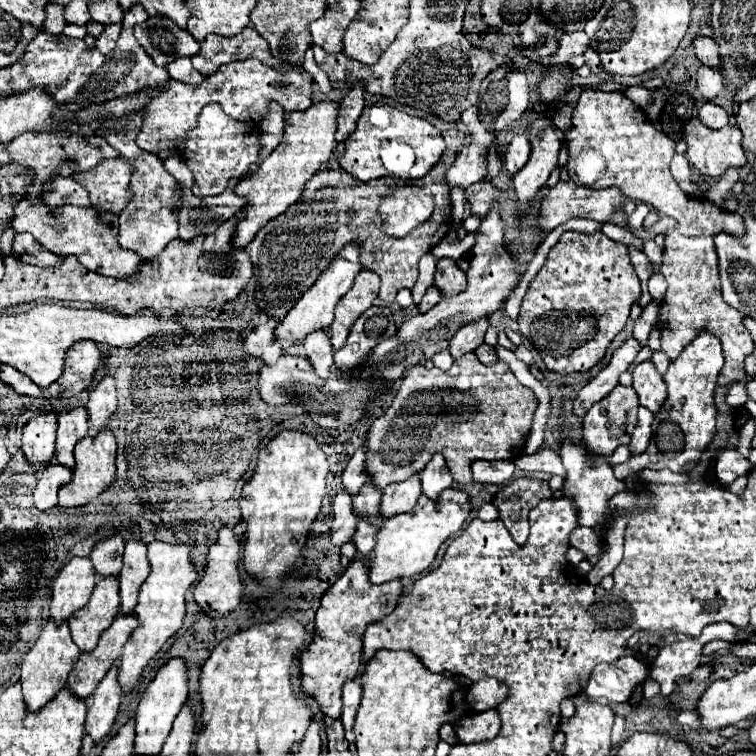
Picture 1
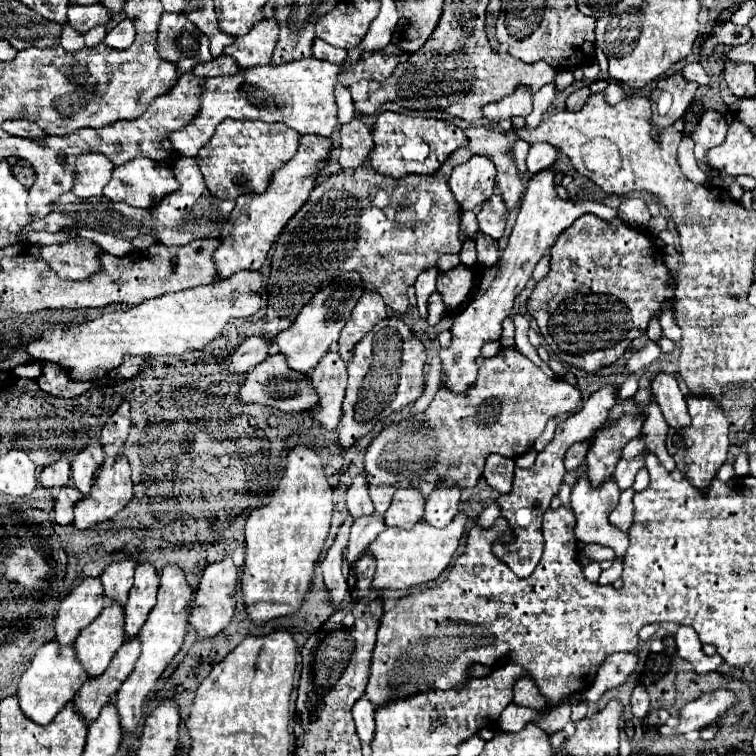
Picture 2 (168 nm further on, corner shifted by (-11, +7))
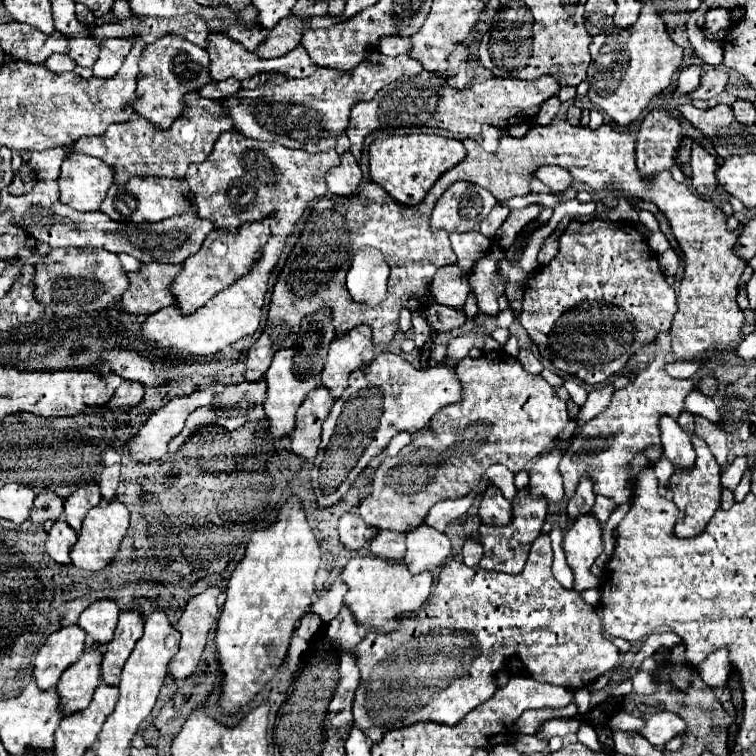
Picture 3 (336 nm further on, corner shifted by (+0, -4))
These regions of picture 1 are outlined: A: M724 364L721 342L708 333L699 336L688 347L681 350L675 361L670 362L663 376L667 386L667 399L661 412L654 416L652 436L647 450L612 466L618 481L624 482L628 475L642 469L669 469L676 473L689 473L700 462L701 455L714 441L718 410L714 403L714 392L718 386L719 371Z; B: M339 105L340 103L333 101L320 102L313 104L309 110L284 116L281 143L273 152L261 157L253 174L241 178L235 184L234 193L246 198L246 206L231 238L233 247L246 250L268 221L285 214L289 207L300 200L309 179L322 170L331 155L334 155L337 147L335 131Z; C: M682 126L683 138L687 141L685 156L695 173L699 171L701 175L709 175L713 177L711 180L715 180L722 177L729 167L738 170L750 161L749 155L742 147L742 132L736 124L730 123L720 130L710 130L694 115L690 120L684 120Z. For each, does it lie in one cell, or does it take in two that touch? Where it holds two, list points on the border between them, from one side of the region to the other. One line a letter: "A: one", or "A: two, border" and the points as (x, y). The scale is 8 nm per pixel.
A: one
B: one
C: one

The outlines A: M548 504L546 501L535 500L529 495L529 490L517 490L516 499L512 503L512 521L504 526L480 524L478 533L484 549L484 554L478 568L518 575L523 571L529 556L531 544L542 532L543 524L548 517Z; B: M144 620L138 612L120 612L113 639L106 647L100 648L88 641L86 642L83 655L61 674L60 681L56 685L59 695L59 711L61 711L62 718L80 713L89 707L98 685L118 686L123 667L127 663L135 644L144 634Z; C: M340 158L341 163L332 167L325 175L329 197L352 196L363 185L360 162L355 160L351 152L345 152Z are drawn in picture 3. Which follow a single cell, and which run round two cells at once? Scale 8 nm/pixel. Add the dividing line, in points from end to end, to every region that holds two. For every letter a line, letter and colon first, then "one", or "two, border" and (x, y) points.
A: one
B: two, border (103, 648), (99, 669), (102, 683)
C: one

